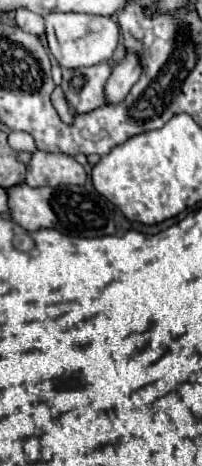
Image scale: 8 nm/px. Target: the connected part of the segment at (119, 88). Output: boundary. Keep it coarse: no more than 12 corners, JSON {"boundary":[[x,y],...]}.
{"boundary":[[127,54],[105,84],[105,102],[119,104],[139,80],[139,58]]}

